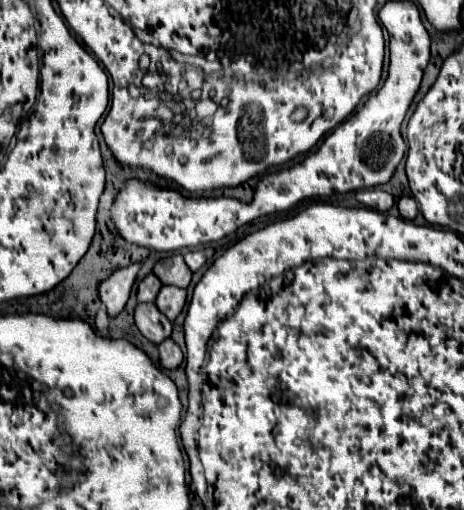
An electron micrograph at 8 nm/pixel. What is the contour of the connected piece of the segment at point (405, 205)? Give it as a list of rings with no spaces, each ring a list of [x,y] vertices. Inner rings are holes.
[[[403,196],[403,198],[397,202],[397,206],[399,206],[399,214],[401,214],[405,220],[413,220],[413,218],[417,216],[417,202],[415,202],[415,198]]]

